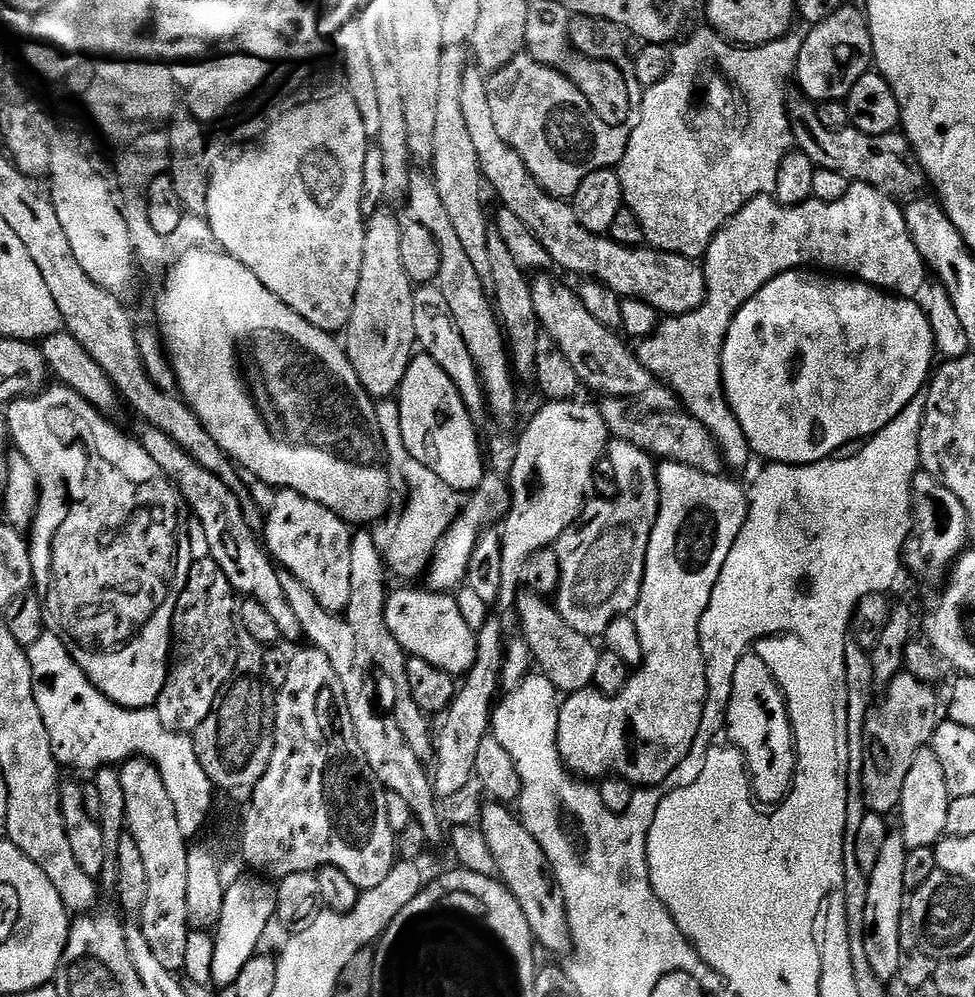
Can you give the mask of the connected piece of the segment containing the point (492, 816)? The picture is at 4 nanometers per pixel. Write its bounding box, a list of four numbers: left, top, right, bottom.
[478,802,572,952]

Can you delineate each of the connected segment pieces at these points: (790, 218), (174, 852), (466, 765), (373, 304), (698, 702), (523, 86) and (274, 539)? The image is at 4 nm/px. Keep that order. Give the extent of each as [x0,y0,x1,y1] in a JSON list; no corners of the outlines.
[[650,186,930,469],[119,758,190,974],[431,618,506,797],[354,211,420,398],[560,463,750,786],[493,54,629,201],[263,491,353,614]]

